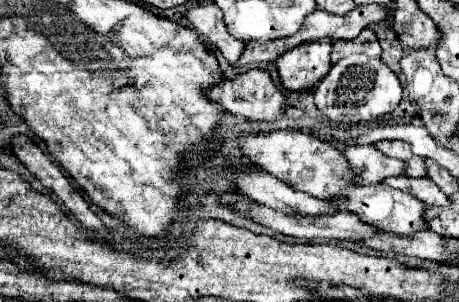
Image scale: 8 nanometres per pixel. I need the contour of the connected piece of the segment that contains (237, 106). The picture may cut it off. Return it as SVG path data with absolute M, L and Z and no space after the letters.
M252 67L246 73L238 75L236 79L224 79L222 83L218 83L212 89L204 89L204 93L210 97L210 101L220 103L228 113L244 117L244 119L252 119L252 121L272 121L280 115L284 115L284 103L286 97L276 89L276 85L272 83L272 77L266 69L262 67Z

